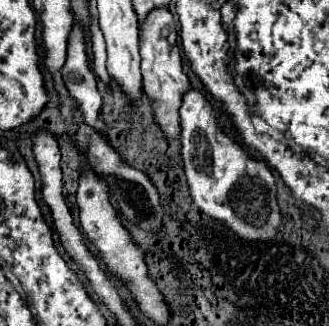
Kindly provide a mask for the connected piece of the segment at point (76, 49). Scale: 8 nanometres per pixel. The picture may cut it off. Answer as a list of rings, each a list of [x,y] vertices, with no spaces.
[[[76,23],[68,41],[68,59],[62,69],[64,81],[72,97],[78,101],[84,121],[92,127],[96,127],[100,133],[104,133],[104,121],[100,119],[100,107],[102,107],[102,97],[96,87],[96,77],[90,71],[88,65],[88,55],[84,47],[84,37],[82,29]]]

